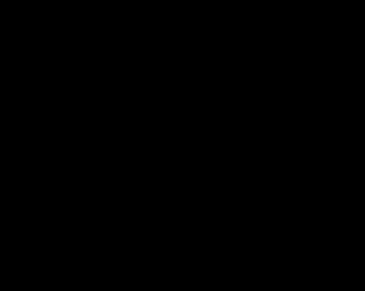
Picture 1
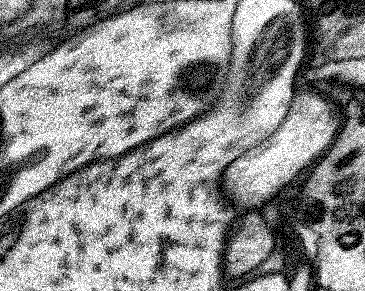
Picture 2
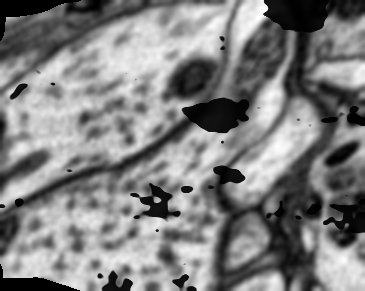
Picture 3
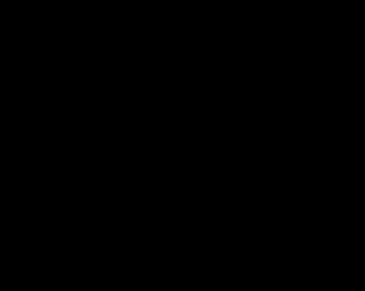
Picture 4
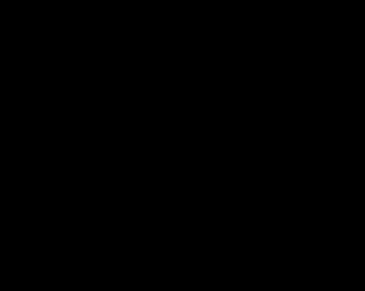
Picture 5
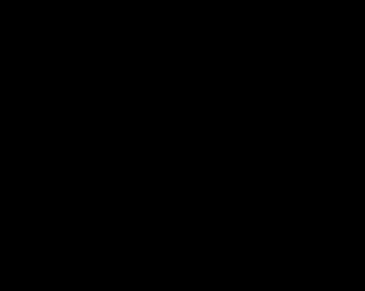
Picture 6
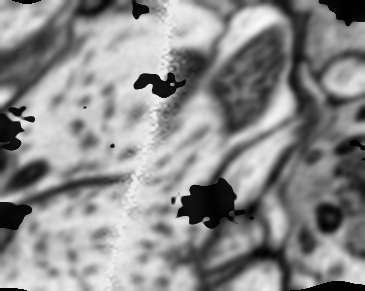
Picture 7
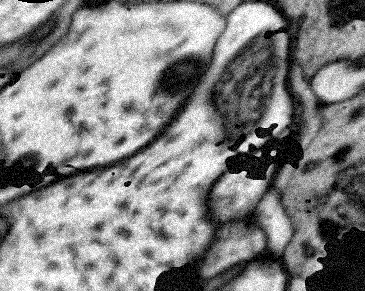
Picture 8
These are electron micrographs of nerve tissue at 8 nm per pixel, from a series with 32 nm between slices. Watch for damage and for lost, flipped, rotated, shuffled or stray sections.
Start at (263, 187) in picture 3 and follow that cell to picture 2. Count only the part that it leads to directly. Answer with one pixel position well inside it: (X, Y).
(313, 123)

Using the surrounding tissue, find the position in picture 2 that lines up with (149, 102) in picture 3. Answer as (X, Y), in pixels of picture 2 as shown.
(152, 94)

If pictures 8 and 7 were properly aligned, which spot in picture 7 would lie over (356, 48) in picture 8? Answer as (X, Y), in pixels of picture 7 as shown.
(364, 43)

